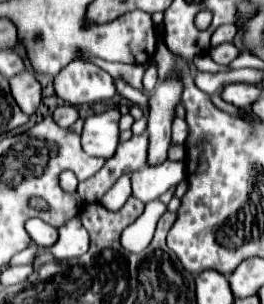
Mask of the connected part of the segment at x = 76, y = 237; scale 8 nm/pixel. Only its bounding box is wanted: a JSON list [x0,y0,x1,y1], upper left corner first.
[48,216,88,261]

